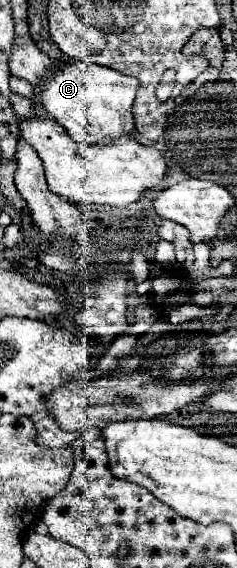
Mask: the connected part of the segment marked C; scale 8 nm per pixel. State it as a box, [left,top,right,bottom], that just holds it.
[41,60,139,142]

